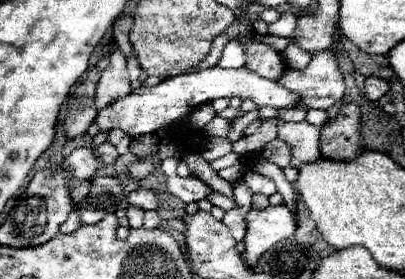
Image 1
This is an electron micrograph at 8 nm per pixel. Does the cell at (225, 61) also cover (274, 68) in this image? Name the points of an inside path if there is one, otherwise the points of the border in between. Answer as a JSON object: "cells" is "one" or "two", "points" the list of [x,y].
{"cells":"two","points":[[239,38],[245,44],[245,67]]}

